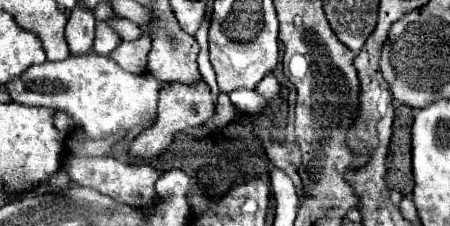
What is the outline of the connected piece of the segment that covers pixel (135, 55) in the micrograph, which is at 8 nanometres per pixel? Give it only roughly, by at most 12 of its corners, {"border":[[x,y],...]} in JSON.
{"border":[[151,33],[121,41],[109,55],[129,73],[147,71]]}

